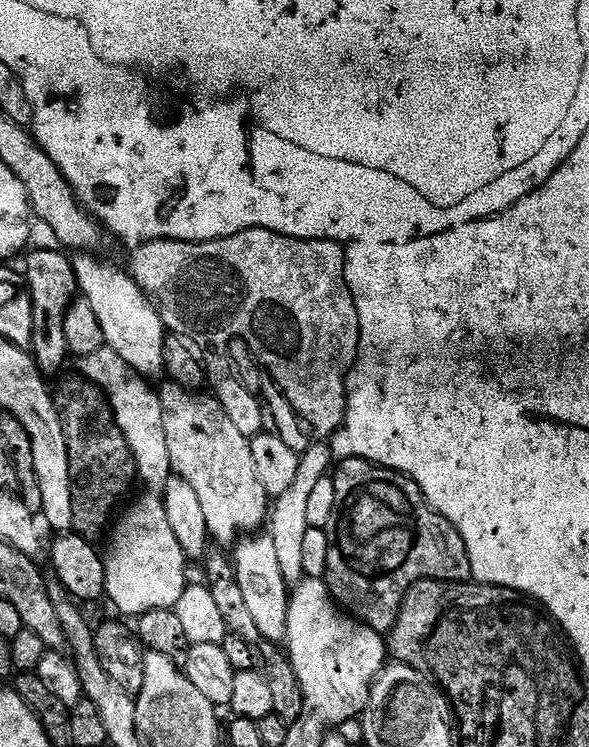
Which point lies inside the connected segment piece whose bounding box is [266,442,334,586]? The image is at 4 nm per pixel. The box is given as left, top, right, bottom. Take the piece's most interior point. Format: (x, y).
(286, 525)

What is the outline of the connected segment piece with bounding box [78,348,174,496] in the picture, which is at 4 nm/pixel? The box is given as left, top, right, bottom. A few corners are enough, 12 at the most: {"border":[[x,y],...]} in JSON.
{"border":[[116,351],[79,359],[103,389],[135,458],[137,477],[163,495],[174,474],[164,404]]}

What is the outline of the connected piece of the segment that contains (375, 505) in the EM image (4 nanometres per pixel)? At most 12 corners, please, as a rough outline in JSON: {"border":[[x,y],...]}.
{"border":[[341,460],[324,580],[391,632],[420,580],[472,580],[411,476]]}

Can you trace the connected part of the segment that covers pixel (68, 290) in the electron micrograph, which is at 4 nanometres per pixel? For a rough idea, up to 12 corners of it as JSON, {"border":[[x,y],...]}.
{"border":[[63,251],[27,253],[30,355],[48,378],[70,360],[64,316],[78,296]]}

